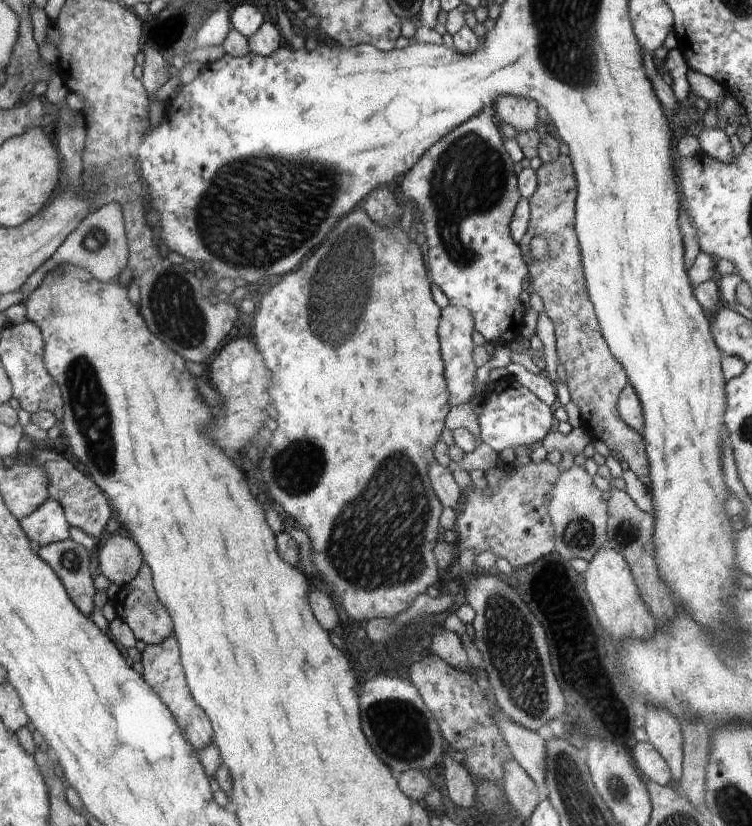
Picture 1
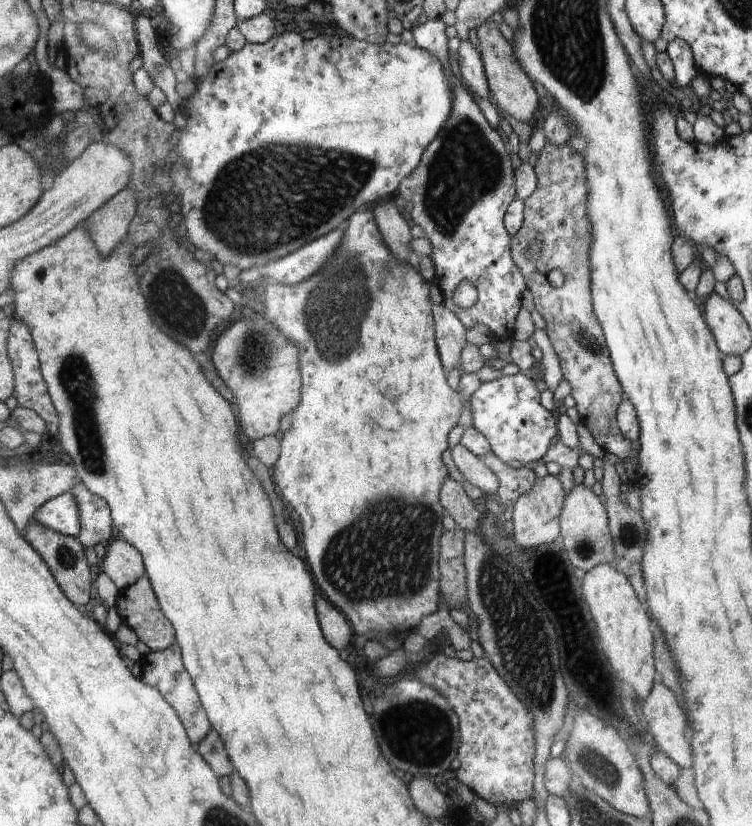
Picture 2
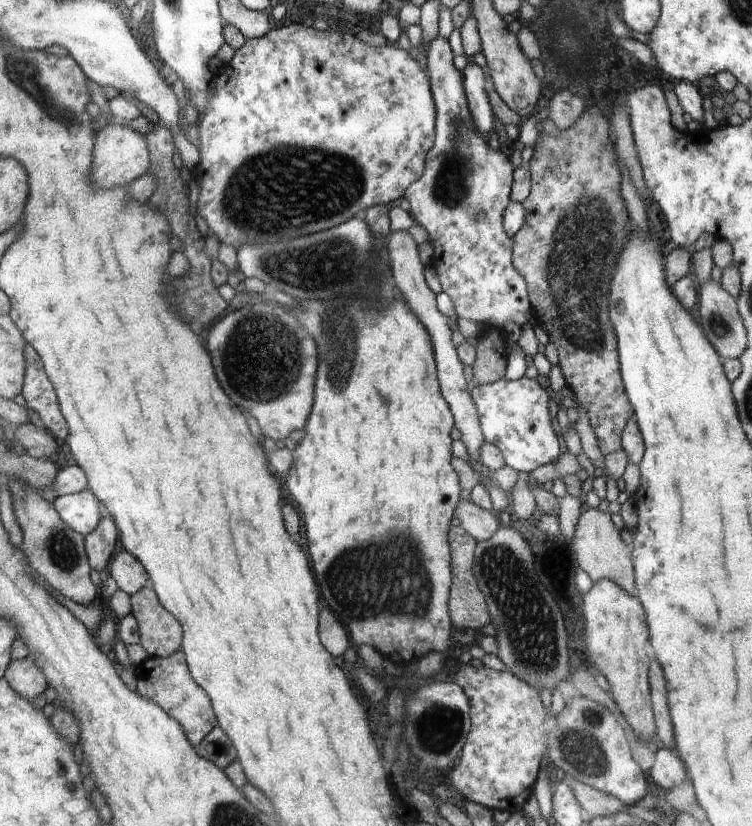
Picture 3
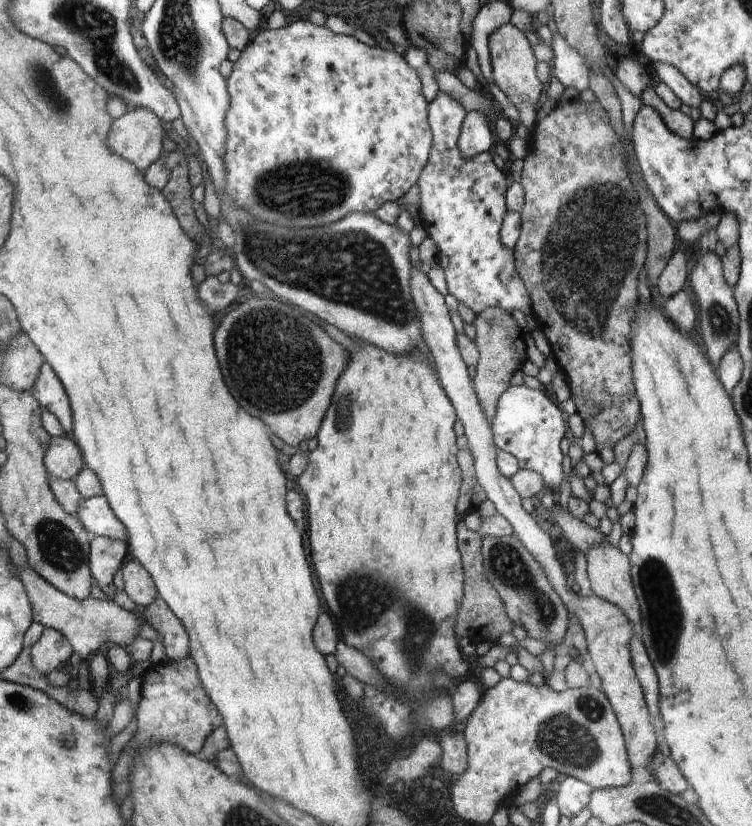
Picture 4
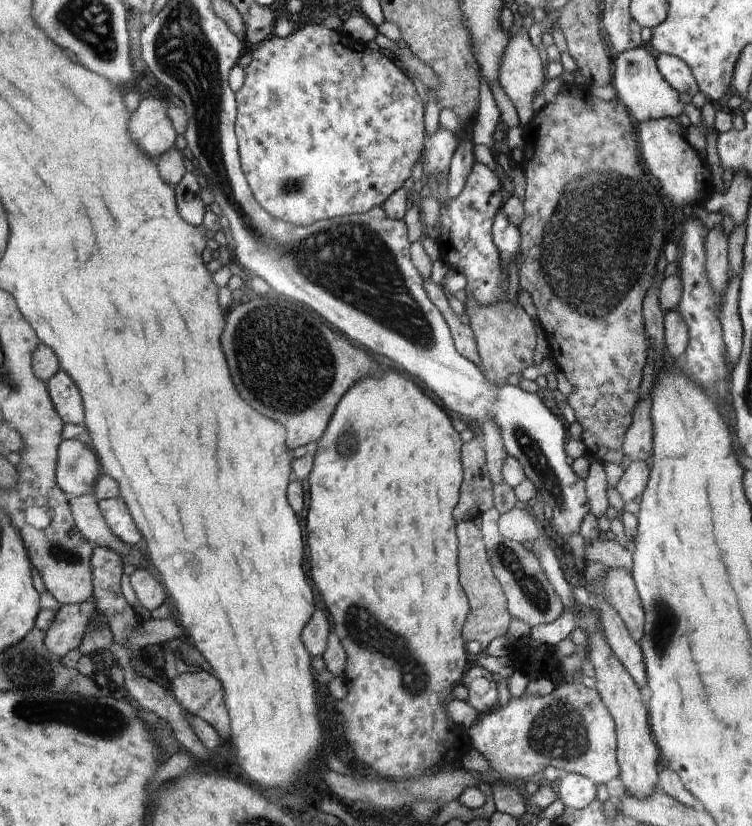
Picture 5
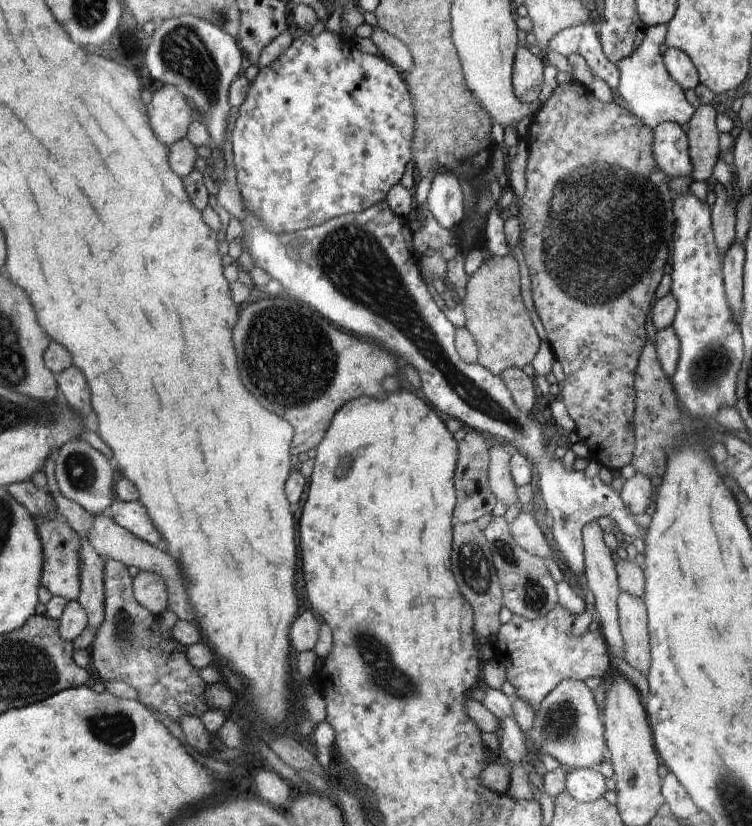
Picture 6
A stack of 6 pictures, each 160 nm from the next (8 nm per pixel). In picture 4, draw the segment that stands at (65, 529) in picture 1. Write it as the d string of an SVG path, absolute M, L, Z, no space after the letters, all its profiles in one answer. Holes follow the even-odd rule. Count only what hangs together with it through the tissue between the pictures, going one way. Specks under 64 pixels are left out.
M102 494L84 499L76 516L92 536L108 537L126 542L127 530L110 508L108 499Z

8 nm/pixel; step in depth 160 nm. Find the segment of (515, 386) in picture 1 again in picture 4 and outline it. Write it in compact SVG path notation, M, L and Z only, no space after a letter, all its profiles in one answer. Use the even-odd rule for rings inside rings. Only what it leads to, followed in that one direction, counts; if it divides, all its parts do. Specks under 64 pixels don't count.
M525 384L508 387L496 405L496 416L491 426L494 445L518 459L521 469L532 471L543 480L545 491L560 494L560 484L566 480L560 450L560 441L566 434L566 415L541 390L532 390Z

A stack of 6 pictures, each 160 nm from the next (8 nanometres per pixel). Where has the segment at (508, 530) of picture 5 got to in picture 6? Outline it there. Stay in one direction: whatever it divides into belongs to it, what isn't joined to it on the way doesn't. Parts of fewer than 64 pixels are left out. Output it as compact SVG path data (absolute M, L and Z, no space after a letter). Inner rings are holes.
M520 512L514 522L509 524L509 529L518 546L521 546L526 552L542 560L546 557L552 558L550 545L531 513Z

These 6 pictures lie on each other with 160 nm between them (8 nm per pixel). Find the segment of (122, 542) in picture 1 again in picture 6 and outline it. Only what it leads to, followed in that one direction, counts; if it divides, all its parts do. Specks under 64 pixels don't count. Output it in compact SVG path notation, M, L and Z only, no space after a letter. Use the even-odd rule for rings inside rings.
M139 571L133 578L133 595L140 606L153 615L160 616L168 609L167 586L155 572Z

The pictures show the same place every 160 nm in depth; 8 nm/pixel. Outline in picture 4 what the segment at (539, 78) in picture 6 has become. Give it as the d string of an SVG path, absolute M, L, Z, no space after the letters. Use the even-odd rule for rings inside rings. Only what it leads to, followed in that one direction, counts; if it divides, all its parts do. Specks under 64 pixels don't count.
M508 23L495 29L490 35L489 53L495 84L498 85L498 88L504 92L510 102L520 111L522 126L529 132L533 131L537 122L537 112L534 107L536 102L540 100L542 89L546 88L546 85L543 85L536 75L537 61L530 42L527 41L526 35L520 29Z

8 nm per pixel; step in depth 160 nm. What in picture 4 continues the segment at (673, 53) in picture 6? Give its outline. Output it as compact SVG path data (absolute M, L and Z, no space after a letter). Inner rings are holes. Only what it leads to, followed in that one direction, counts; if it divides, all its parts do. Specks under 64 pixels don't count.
M655 63L656 74L661 82L666 84L672 92L680 100L690 106L696 108L704 99L704 93L695 85L692 84L675 66L668 63Z

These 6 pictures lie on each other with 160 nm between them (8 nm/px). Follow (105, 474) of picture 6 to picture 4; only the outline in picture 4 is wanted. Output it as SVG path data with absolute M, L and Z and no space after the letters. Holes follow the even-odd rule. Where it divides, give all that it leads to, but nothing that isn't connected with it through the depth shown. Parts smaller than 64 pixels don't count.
M52 437L43 458L50 477L72 481L85 466L81 450L74 438Z

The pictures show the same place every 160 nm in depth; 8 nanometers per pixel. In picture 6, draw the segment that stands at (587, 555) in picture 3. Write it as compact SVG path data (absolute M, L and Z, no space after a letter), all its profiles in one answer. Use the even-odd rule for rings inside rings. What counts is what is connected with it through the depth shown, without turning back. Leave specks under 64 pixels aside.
M621 592L617 598L617 609L626 662L647 677L650 670L650 641L646 605L642 599Z

